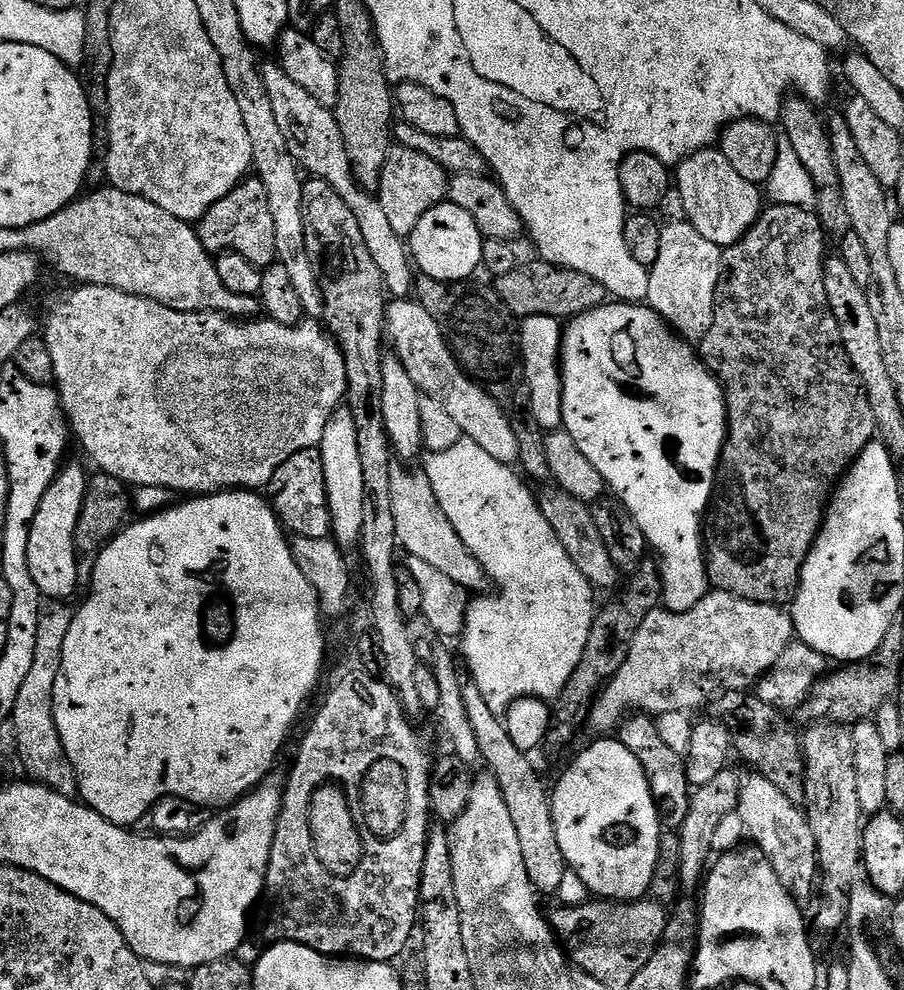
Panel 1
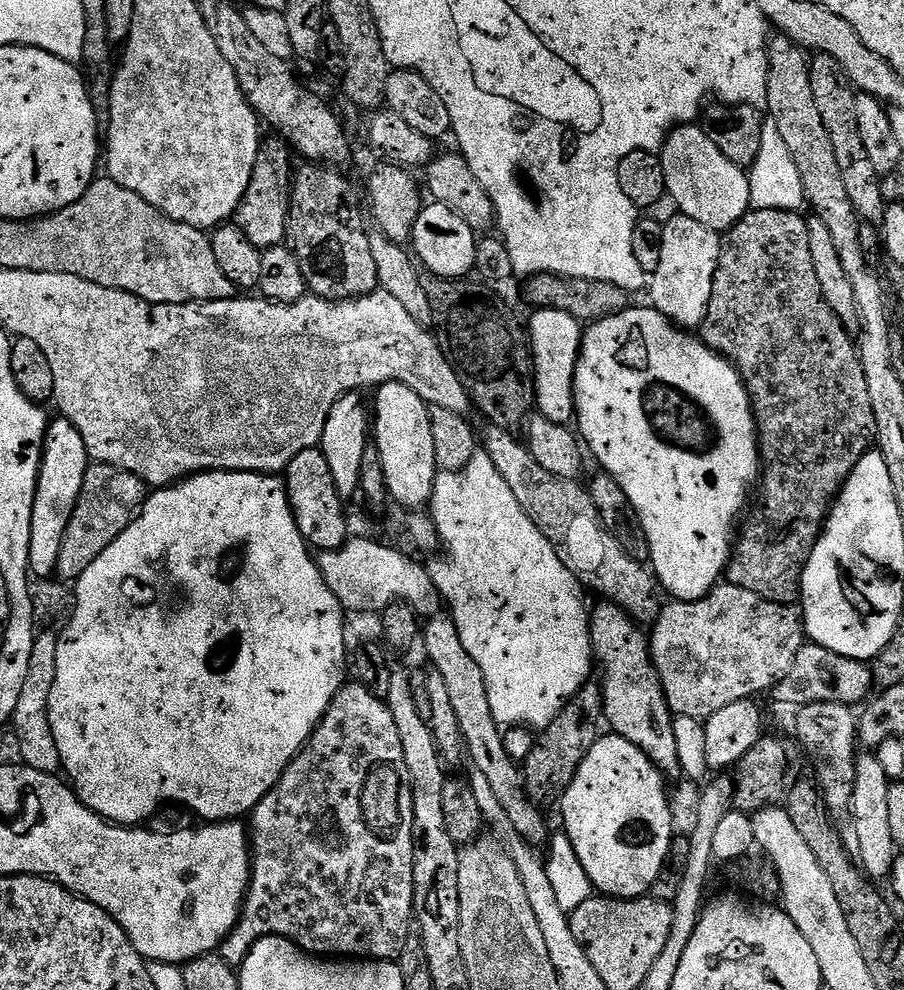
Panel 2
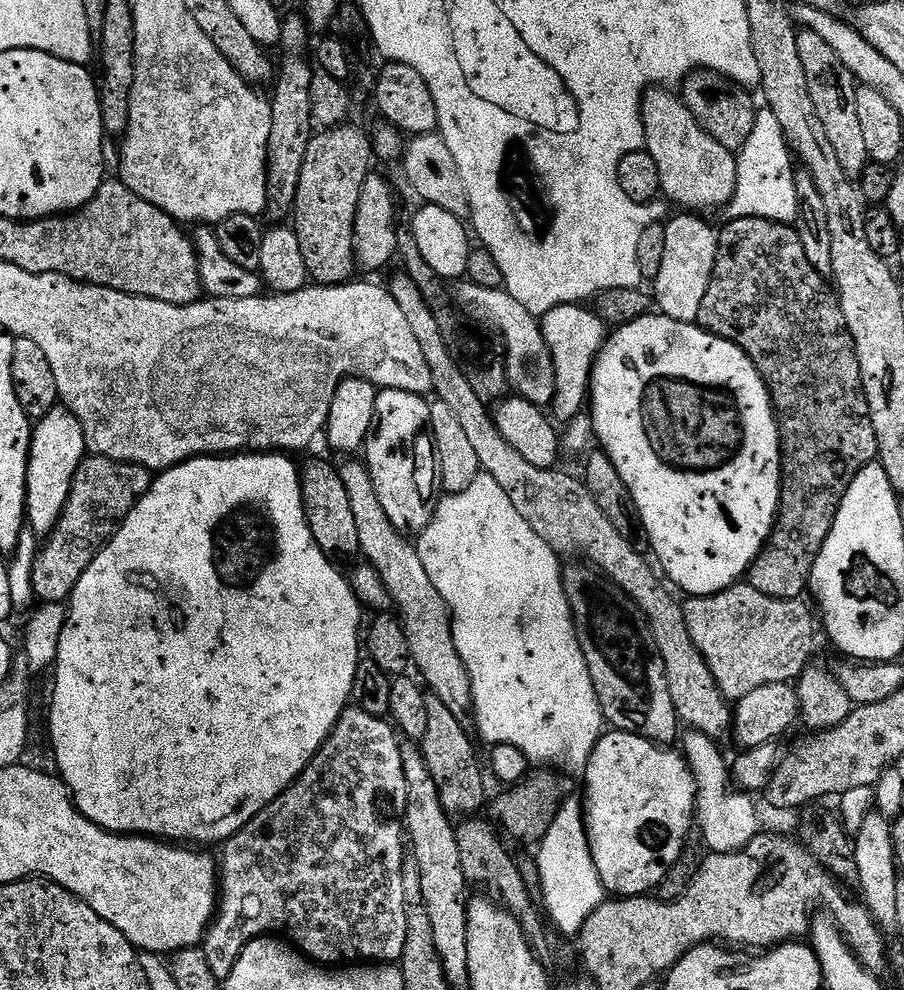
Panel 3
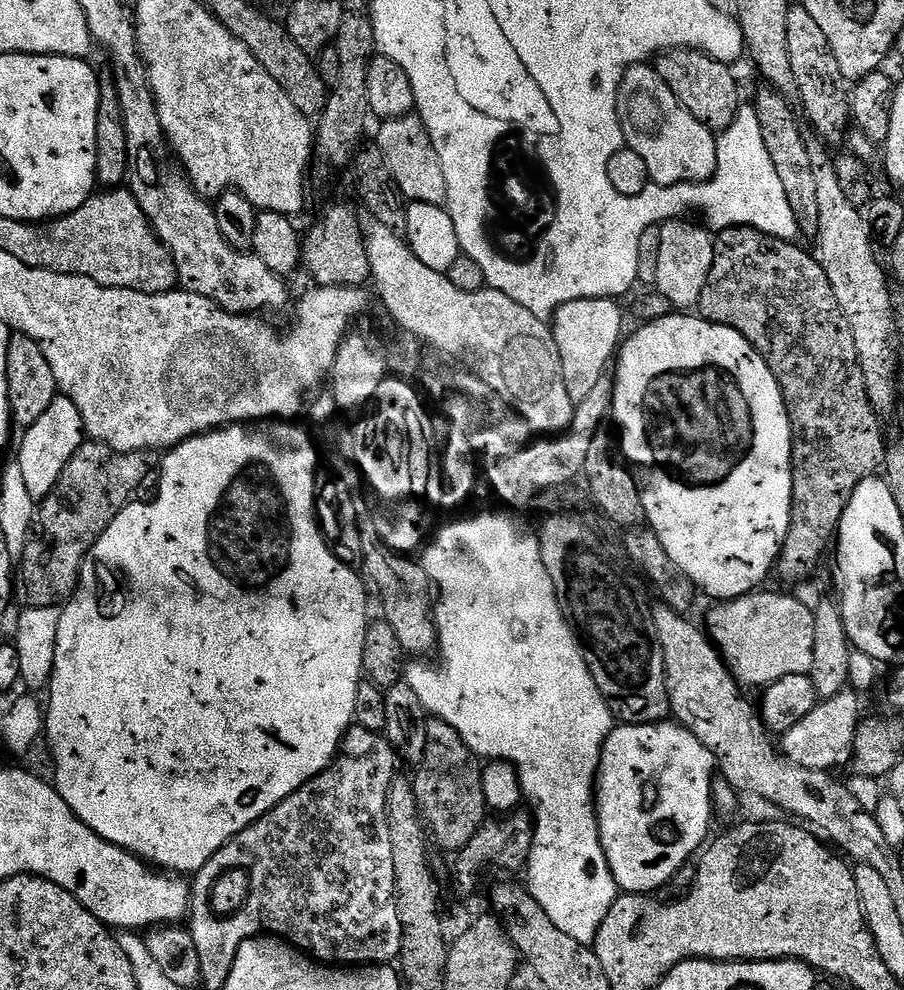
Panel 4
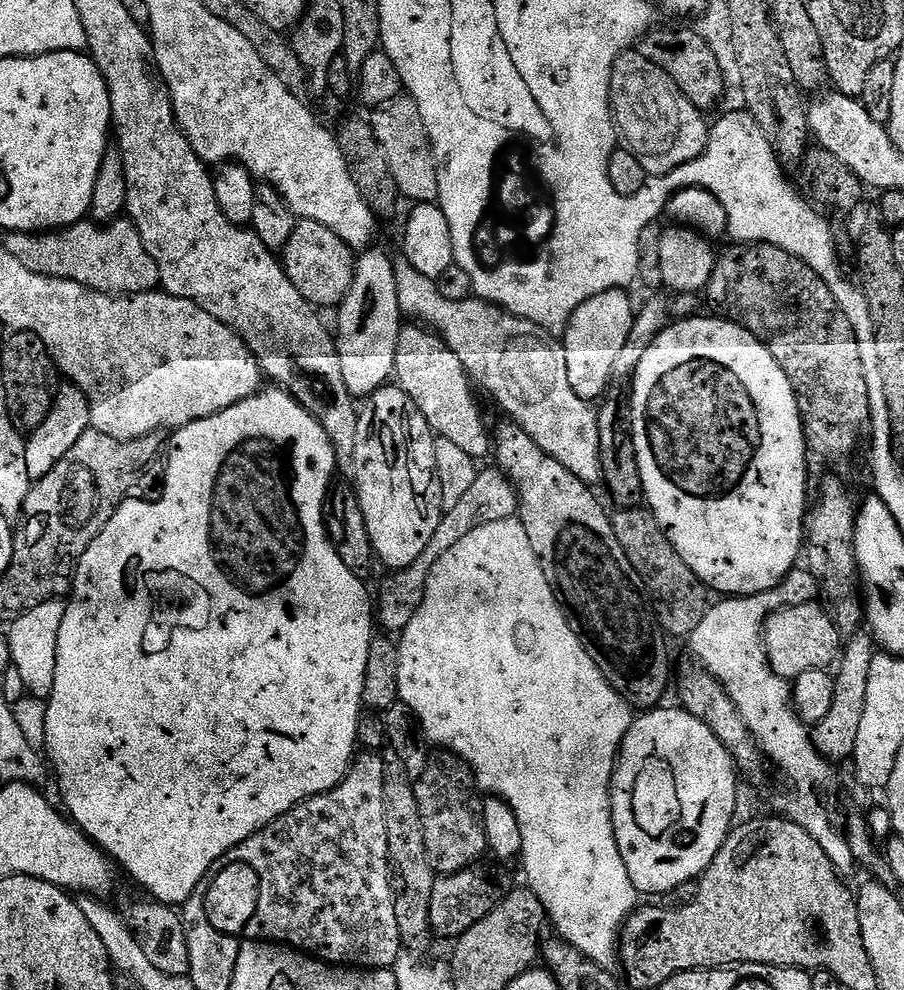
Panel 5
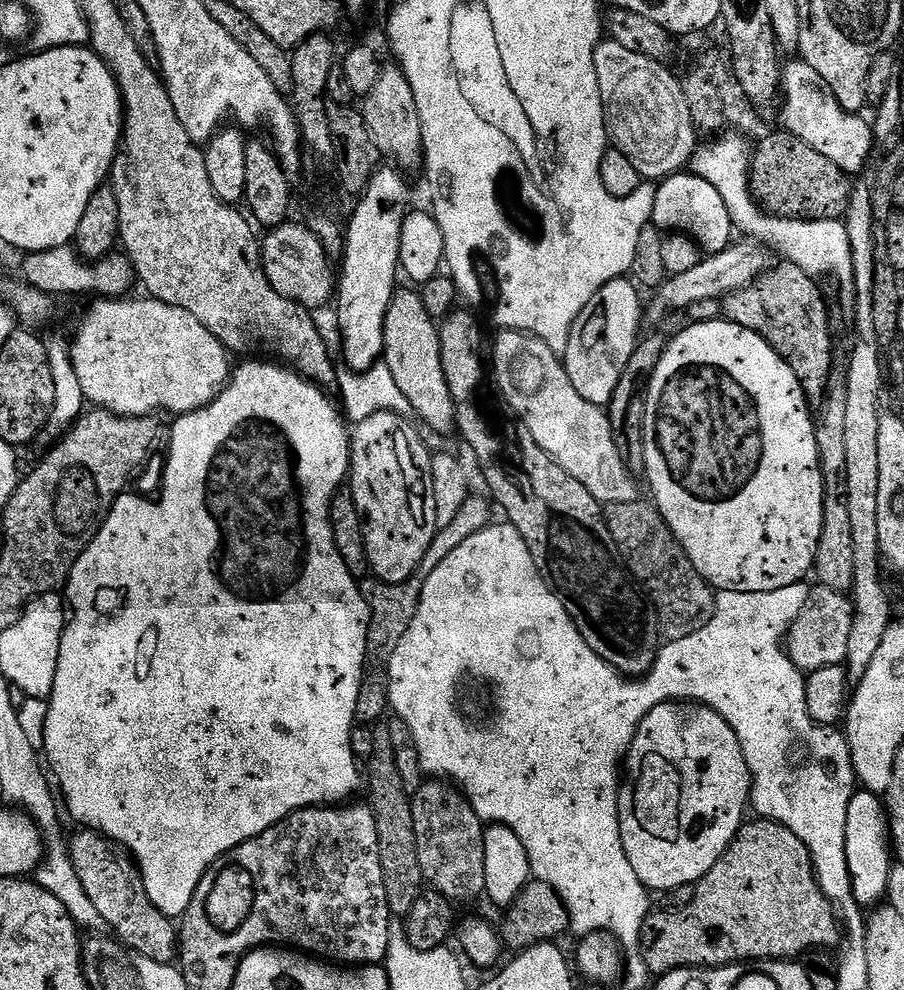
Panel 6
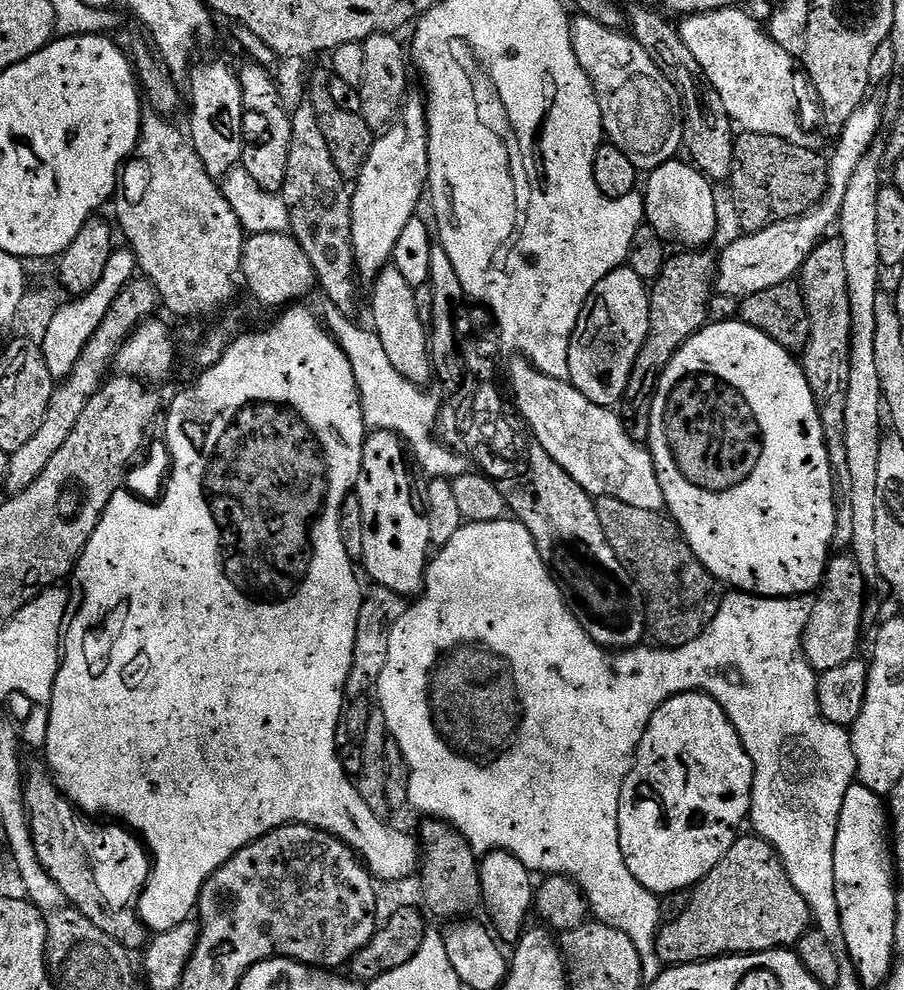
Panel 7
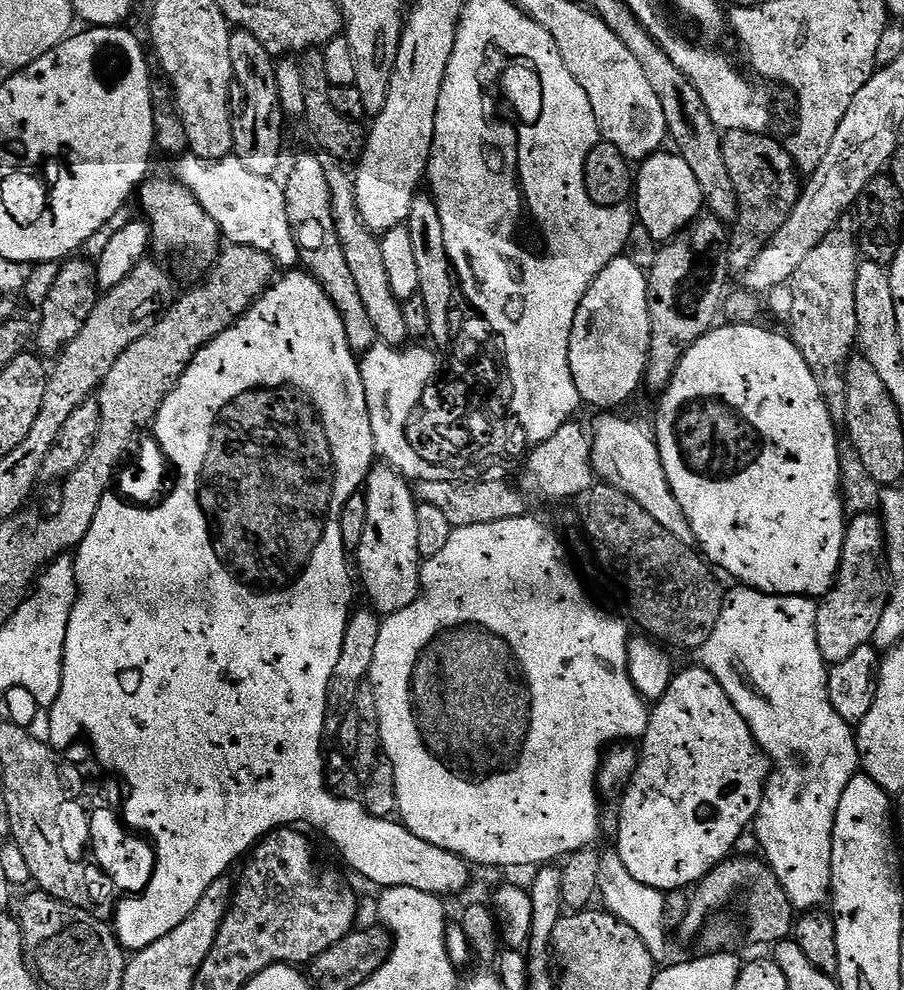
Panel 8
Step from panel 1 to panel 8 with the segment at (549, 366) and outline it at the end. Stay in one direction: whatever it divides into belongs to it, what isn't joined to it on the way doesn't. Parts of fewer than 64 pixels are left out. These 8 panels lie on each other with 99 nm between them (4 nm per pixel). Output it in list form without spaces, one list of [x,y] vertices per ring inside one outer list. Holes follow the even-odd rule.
[[[621,254],[616,259],[611,260],[606,266],[606,270],[602,270],[602,274],[598,274],[598,278],[594,278],[594,282],[590,286],[590,290],[586,290],[586,298],[582,298],[582,302],[578,306],[578,314],[574,318],[574,330],[570,330],[570,374],[574,386],[578,390],[581,401],[585,405],[593,404],[594,407],[600,408],[596,410],[616,410],[619,404],[624,404],[636,391],[641,391],[644,383],[644,371],[648,365],[648,351],[650,350],[650,310],[648,309],[648,277],[645,269],[634,266],[634,262],[628,260],[627,255]]]

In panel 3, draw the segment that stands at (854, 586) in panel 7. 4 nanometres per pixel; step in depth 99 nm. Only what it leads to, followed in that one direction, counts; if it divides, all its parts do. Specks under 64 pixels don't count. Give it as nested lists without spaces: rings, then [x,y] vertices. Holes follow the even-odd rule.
[[[747,582],[713,596],[693,596],[683,601],[690,638],[694,638],[694,646],[698,646],[729,702],[741,700],[758,686],[795,681],[809,667],[818,624],[813,609],[804,603],[803,599],[770,598]]]

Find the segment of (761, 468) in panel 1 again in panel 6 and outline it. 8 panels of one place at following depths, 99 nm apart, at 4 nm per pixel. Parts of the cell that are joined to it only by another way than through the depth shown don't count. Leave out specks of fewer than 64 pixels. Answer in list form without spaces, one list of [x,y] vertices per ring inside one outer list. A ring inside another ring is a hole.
[[[787,262],[769,267],[752,284],[738,288],[729,296],[723,297],[722,312],[732,324],[740,324],[746,330],[758,334],[773,348],[784,361],[794,370],[804,395],[809,401],[819,402],[824,399],[834,371],[832,365],[832,320],[828,317],[828,304],[824,301],[824,292],[819,288],[817,277],[806,274],[802,266],[794,266]]]

